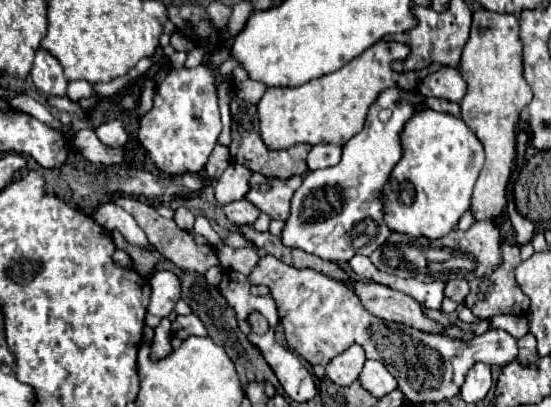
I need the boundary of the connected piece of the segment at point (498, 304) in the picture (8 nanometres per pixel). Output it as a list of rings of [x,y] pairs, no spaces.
[[[501,244],[501,256],[503,256],[503,262],[499,264],[499,268],[495,268],[495,272],[491,272],[491,276],[483,276],[479,280],[473,280],[471,290],[465,298],[465,306],[481,320],[487,320],[487,318],[497,316],[497,314],[523,316],[529,310],[529,300],[527,300],[527,296],[523,294],[523,290],[519,288],[519,284],[515,280],[515,266],[521,262],[519,246]]]

